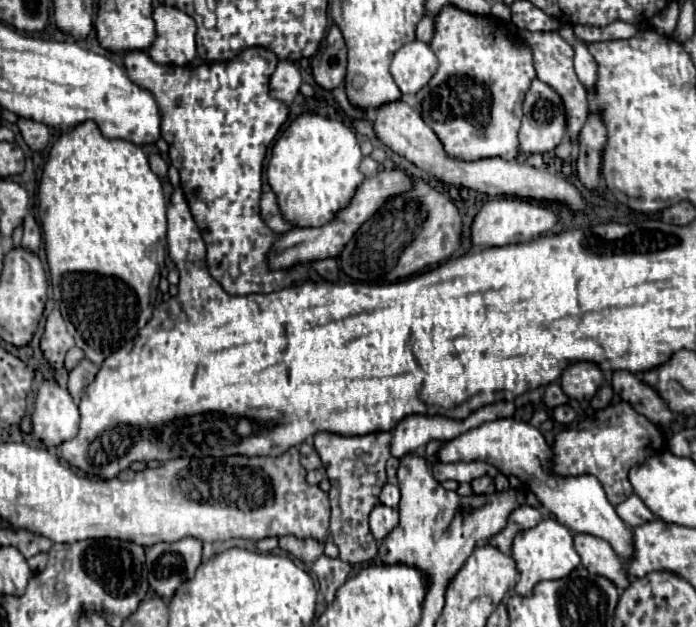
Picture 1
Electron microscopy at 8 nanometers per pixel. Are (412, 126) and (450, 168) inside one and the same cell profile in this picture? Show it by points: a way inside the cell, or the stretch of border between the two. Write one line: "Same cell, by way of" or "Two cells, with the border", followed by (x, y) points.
Same cell, by way of (417, 142)

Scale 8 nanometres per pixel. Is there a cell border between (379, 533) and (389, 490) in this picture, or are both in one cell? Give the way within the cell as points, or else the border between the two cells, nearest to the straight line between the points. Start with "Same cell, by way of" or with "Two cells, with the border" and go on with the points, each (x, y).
Two cells, with the border (380, 504), (384, 504), (386, 505), (386, 507), (391, 507), (392, 509), (397, 509)

